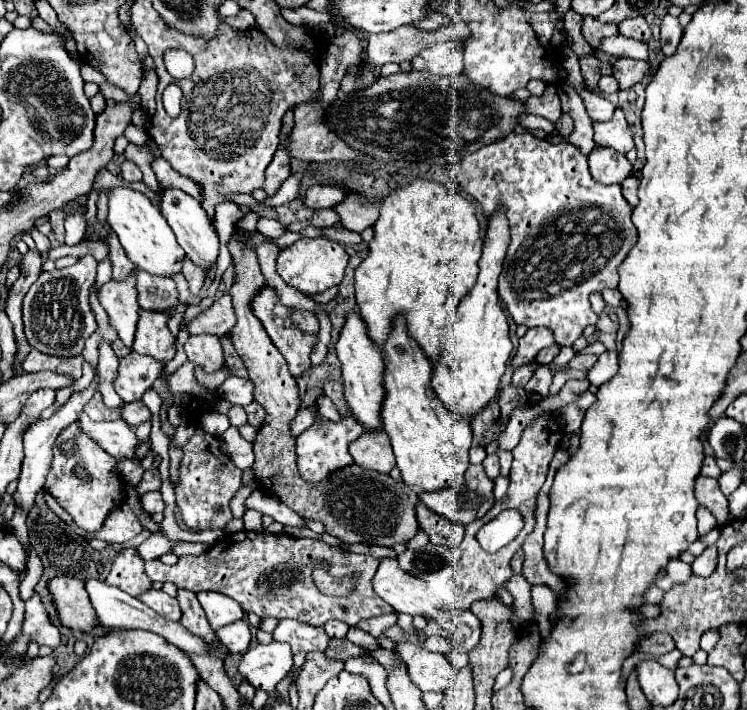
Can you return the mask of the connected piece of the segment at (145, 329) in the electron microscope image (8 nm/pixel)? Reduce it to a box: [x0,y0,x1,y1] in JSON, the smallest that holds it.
[133,311,175,363]

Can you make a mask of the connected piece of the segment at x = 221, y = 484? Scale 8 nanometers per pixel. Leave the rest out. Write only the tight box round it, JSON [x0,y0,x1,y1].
[175,429,241,531]

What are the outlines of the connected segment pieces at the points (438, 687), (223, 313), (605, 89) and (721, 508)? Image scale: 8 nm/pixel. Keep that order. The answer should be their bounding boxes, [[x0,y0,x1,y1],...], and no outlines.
[[397,643,457,691],[185,293,235,337],[599,75,619,95],[695,477,729,527]]

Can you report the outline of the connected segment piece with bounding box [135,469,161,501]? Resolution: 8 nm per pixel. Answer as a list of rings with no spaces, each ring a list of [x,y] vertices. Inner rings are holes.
[[[157,469],[154,470],[146,470],[143,474],[142,480],[140,483],[135,486],[135,490],[137,492],[137,499],[141,501],[141,496],[148,492],[159,490],[161,487],[161,478],[160,473]]]

